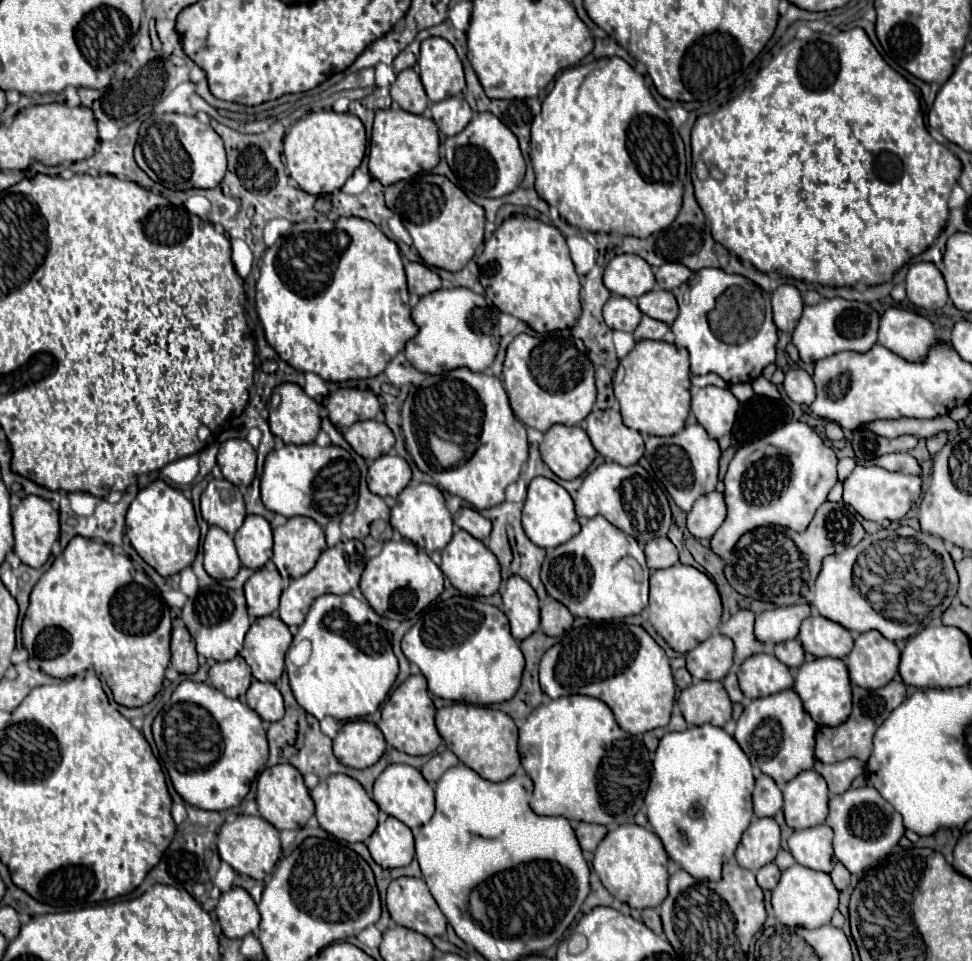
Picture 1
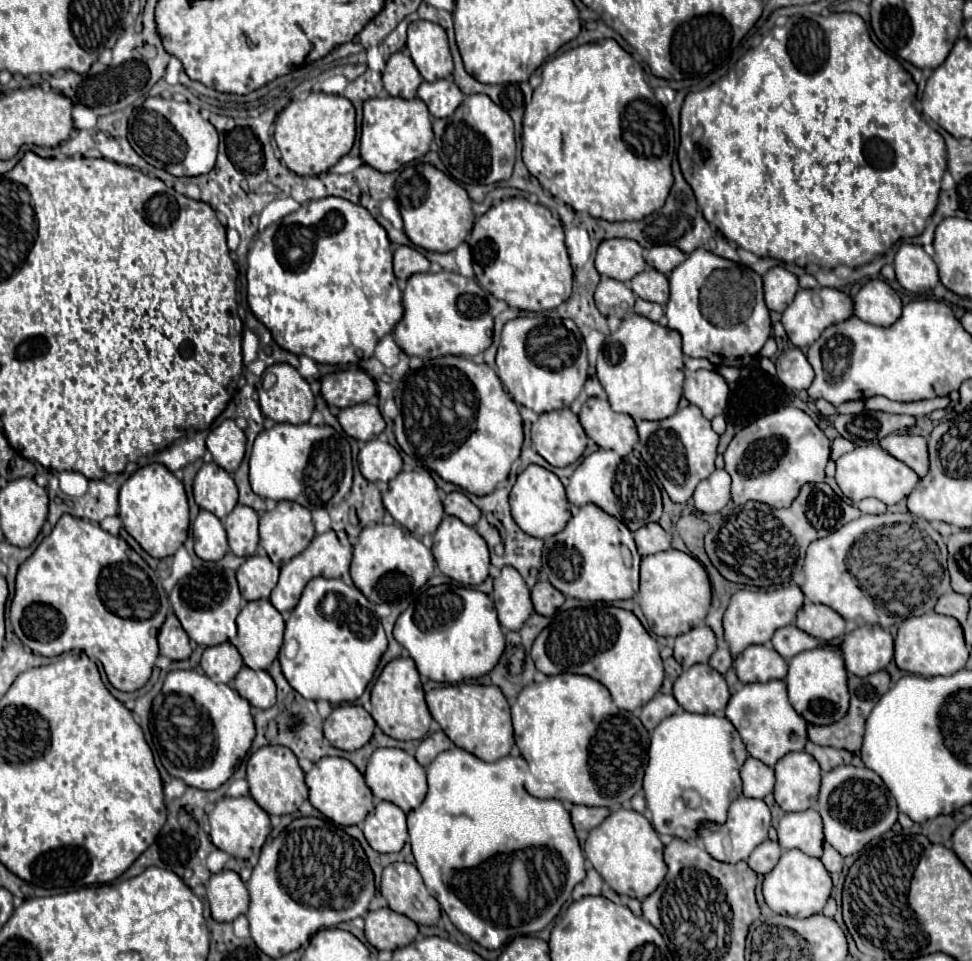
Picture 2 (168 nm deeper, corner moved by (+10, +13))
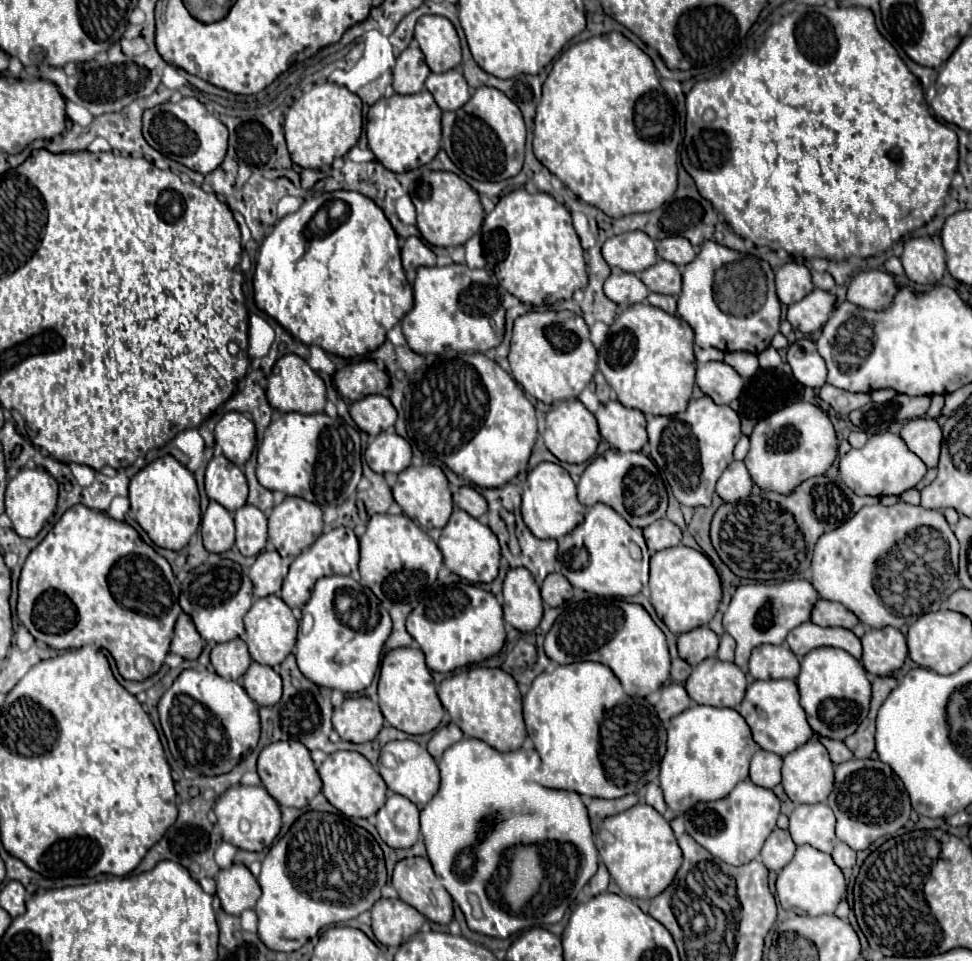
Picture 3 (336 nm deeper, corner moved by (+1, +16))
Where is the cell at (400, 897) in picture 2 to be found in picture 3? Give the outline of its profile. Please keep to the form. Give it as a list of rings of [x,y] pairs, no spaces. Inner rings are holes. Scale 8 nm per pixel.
[[[404,858],[396,864],[392,884],[398,896],[438,924],[448,924],[454,918],[452,898],[440,886],[428,858]]]

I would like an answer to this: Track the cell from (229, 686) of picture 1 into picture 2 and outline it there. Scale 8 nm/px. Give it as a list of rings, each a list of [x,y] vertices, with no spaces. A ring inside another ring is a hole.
[[[221,643],[215,647],[207,647],[199,665],[215,683],[229,683],[243,667],[243,659],[231,643]]]

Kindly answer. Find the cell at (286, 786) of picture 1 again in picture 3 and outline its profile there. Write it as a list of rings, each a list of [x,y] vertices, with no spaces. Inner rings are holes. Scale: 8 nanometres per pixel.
[[[298,740],[268,744],[258,756],[258,774],[264,788],[280,806],[304,808],[322,790],[322,780],[310,758],[310,750]]]

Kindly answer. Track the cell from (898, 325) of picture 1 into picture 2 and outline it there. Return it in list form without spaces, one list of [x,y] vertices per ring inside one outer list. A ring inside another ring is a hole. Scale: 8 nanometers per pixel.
[[[869,281],[861,287],[855,301],[855,315],[877,327],[891,327],[903,311],[899,295],[885,281]]]

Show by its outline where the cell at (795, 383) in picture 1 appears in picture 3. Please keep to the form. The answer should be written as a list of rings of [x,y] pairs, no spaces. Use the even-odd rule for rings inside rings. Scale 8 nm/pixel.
[[[800,338],[788,348],[788,364],[792,366],[792,374],[800,384],[814,390],[826,384],[826,362],[810,338]]]

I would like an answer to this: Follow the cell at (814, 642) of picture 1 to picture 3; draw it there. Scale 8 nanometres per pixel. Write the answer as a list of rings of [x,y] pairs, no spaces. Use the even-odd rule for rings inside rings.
[[[820,598],[812,610],[812,622],[818,626],[842,626],[852,630],[858,624],[858,618],[840,602]]]

